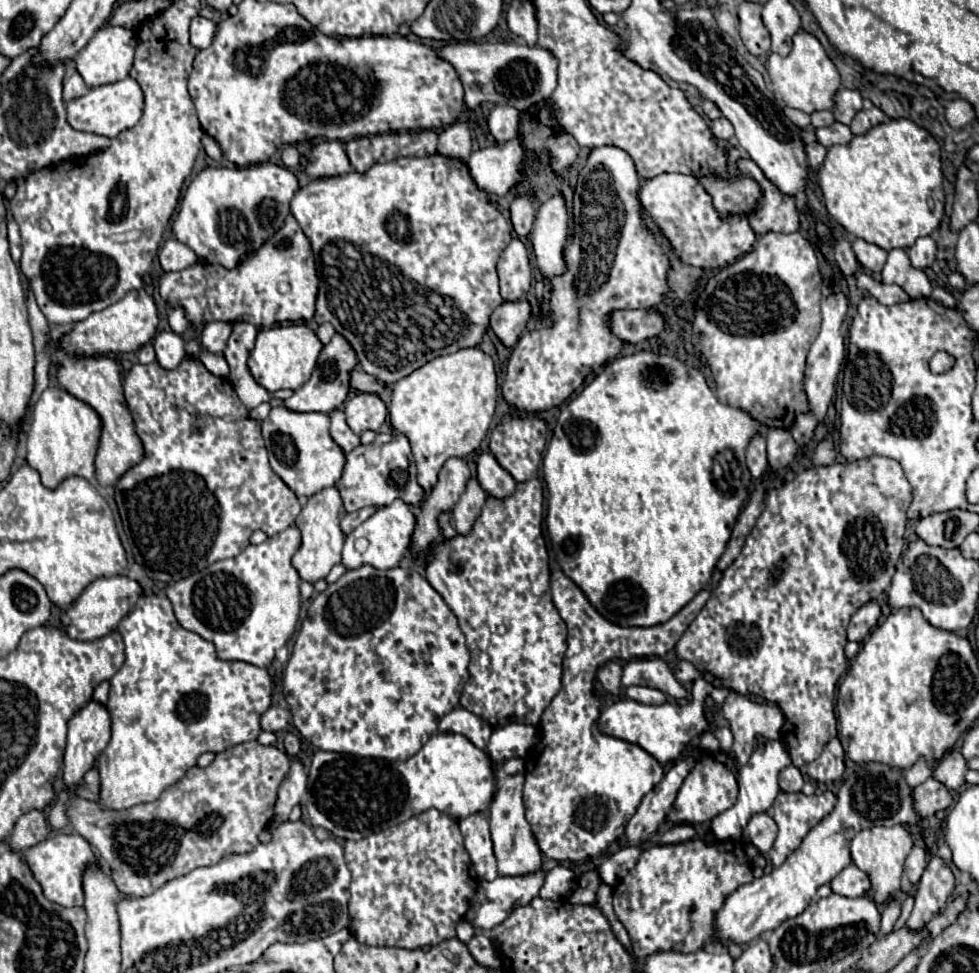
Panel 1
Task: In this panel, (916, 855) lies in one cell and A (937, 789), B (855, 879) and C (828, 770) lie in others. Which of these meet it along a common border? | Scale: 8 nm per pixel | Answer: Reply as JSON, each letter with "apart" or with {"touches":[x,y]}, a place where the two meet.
{"A":"apart","B":"apart","C":"apart"}

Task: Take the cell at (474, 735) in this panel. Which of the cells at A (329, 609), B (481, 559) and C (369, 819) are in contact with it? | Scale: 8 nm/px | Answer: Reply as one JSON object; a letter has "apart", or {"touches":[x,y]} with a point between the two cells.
{"A":{"touches":[445,715]},"B":{"touches":[477,715]},"C":{"touches":[464,737]}}

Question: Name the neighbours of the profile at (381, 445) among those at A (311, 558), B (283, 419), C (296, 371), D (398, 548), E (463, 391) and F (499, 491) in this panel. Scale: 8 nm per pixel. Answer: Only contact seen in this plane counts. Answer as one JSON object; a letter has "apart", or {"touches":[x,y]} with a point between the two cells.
{"A":{"touches":[342,499]},"B":{"touches":[342,470]},"C":"apart","D":{"touches":[394,500]},"E":{"touches":[413,459]},"F":"apart"}

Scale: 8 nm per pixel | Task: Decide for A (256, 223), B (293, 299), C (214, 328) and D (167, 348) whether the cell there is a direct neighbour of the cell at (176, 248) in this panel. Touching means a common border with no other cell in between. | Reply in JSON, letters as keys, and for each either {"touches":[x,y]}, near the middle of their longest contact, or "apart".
{"A":{"touches":[188,247]},"B":{"touches":[180,269]},"C":"apart","D":"apart"}

